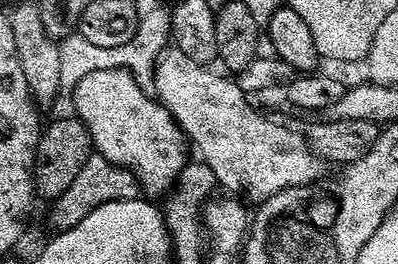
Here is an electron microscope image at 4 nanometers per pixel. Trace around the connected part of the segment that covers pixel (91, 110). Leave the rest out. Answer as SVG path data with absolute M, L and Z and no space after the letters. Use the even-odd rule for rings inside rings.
M121 66L100 69L79 81L72 92L73 114L85 123L97 154L137 176L147 196L165 192L188 162L187 136L162 103L154 97L149 99L141 85L122 70Z

